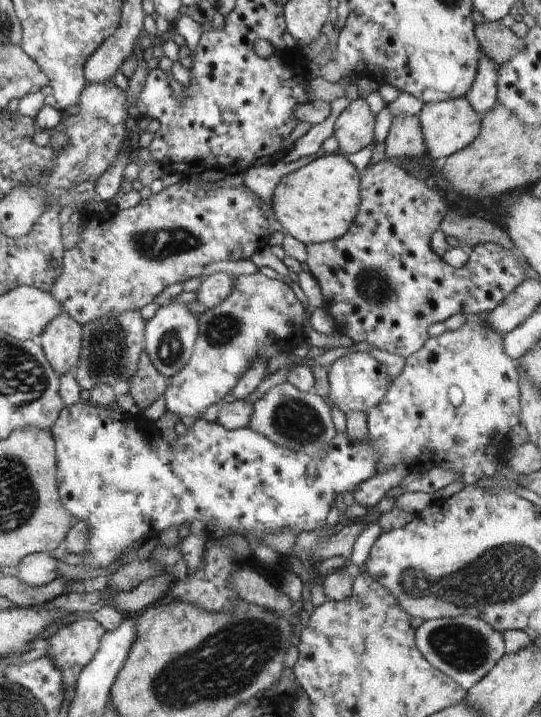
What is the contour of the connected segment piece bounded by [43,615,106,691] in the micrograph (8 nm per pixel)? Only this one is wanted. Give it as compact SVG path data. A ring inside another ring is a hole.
M84 615L43 642L48 649L46 657L52 657L61 671L65 691L75 684L78 674L98 651L104 632L105 629L90 615Z

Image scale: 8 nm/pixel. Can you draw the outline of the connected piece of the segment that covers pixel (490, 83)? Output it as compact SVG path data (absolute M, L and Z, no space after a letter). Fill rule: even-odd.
M482 53L474 83L464 96L478 115L484 115L494 107L497 94L495 88L497 66Z

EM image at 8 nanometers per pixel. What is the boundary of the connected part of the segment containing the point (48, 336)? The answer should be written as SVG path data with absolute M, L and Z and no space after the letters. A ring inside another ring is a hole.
M65 311L37 339L46 361L59 377L73 372L81 354L82 328Z

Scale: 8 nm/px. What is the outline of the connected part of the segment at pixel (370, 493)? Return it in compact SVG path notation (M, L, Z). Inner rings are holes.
M399 463L388 471L374 474L373 478L366 480L353 491L353 500L366 508L376 506L386 497L387 492L398 487L410 472L412 471L407 470L404 463Z

